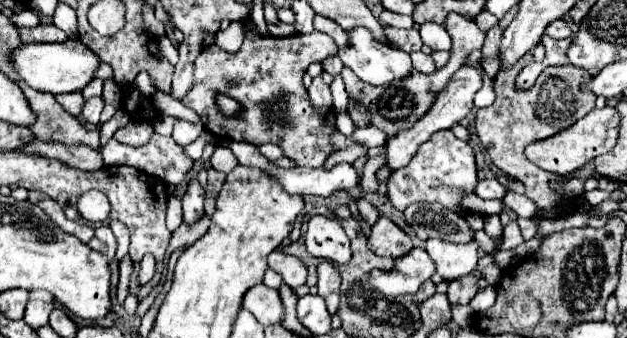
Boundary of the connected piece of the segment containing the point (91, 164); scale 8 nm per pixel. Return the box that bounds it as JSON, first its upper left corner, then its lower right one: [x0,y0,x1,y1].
[20,139,104,171]

